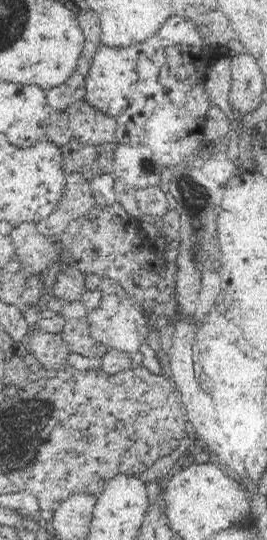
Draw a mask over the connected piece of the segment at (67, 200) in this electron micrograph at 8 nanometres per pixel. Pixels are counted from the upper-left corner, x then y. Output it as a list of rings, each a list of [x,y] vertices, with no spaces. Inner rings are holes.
[[[63,168],[63,176],[65,176],[65,186],[63,186],[61,202],[53,208],[53,212],[47,218],[35,222],[37,230],[45,236],[63,234],[75,218],[87,214],[96,205],[91,184],[81,176],[80,172],[79,174],[67,172]]]

